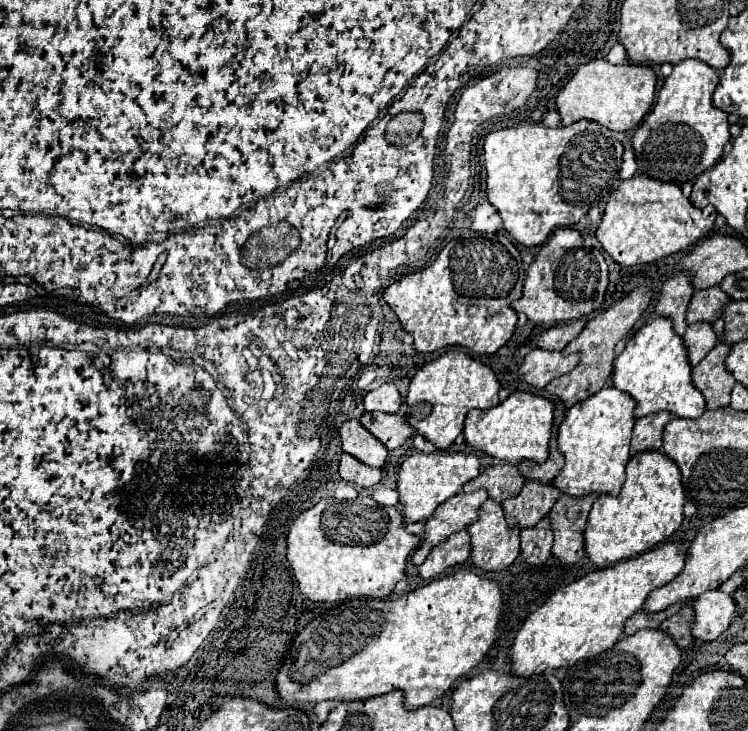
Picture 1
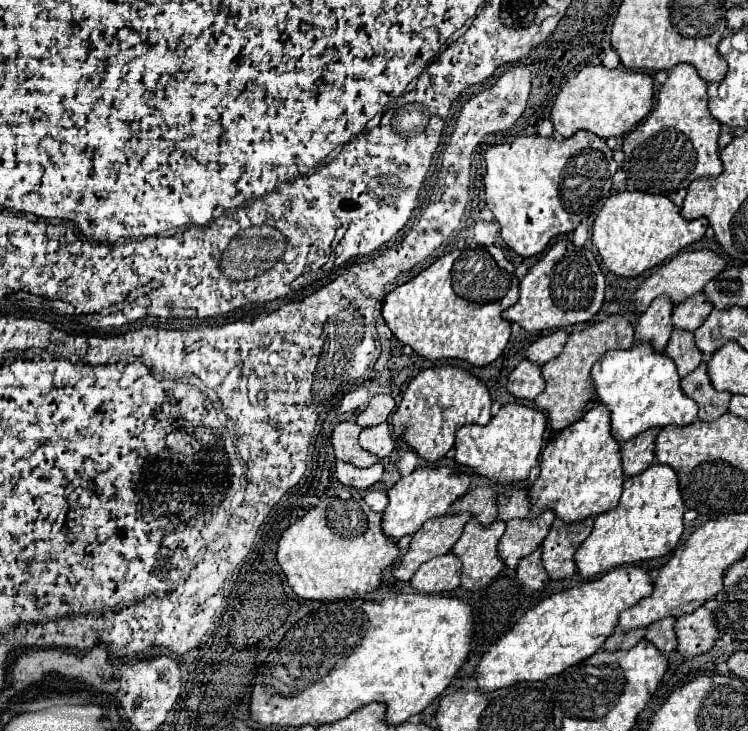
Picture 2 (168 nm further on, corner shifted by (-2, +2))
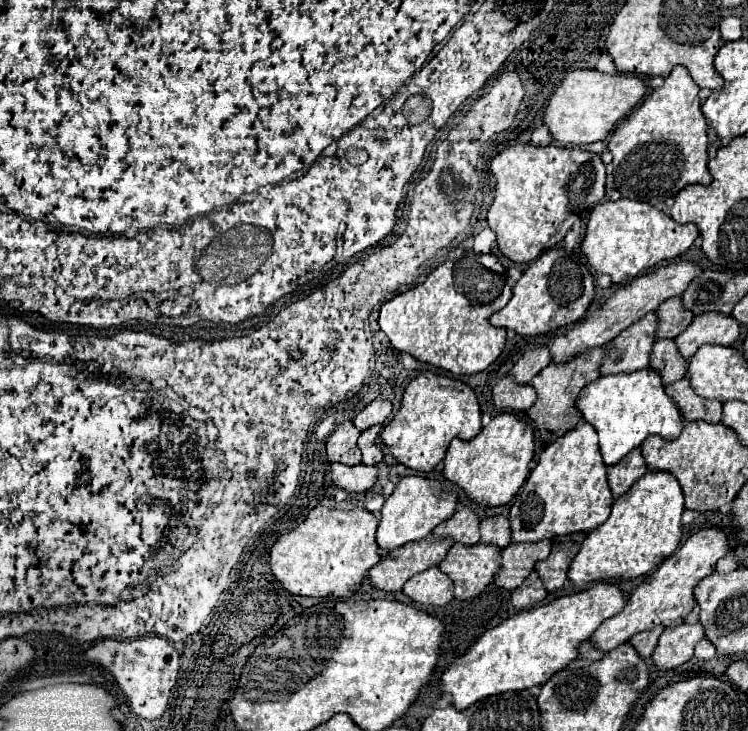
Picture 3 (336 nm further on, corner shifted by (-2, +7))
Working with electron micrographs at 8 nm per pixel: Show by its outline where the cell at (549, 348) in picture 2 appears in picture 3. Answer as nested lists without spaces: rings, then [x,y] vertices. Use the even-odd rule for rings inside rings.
[[[533,348],[525,352],[511,370],[511,376],[517,384],[529,384],[535,374],[539,374],[549,364],[549,350],[547,348]]]

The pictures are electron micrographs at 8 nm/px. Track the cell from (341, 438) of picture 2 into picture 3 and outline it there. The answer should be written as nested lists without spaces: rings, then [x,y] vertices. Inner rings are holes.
[[[343,422],[327,440],[327,460],[341,462],[345,466],[361,464],[361,452],[357,448],[359,430],[351,422]]]

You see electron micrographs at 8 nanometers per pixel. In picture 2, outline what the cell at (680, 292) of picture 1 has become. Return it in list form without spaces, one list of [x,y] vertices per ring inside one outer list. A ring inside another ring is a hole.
[[[657,297],[641,315],[635,329],[635,337],[641,341],[651,341],[657,351],[663,351],[673,331],[673,309],[675,305],[673,301],[669,301],[669,297]]]

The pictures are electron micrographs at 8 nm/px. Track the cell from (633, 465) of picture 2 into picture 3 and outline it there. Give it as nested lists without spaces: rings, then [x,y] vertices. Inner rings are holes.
[[[639,448],[629,452],[629,456],[625,456],[625,460],[621,460],[619,464],[609,466],[607,482],[613,492],[613,498],[617,500],[619,496],[623,496],[637,482],[637,478],[641,478],[645,474],[647,474],[647,468],[645,468],[645,460],[641,460]]]

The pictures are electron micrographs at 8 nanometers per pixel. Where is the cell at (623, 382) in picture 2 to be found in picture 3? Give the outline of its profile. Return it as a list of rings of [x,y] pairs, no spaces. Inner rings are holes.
[[[651,368],[597,378],[579,392],[577,410],[581,412],[583,420],[597,430],[599,450],[605,466],[621,462],[633,448],[641,446],[647,436],[657,434],[665,440],[675,440],[683,430],[683,420],[677,406],[665,394],[659,374]]]

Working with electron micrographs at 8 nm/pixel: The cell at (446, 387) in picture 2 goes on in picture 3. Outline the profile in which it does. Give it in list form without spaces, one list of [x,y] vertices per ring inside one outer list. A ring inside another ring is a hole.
[[[423,372],[407,386],[397,416],[381,432],[381,444],[391,450],[391,456],[399,464],[419,472],[431,472],[443,460],[453,438],[471,440],[479,432],[481,410],[475,392],[459,380]]]

